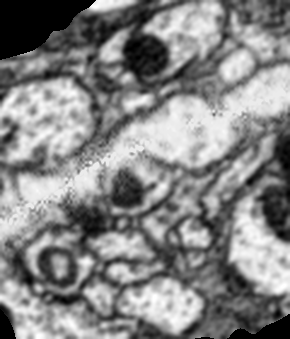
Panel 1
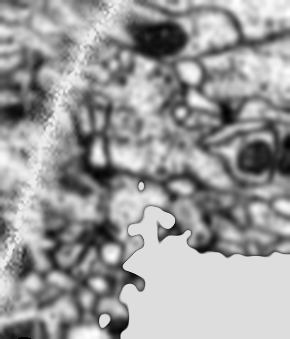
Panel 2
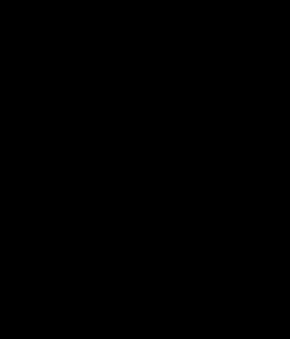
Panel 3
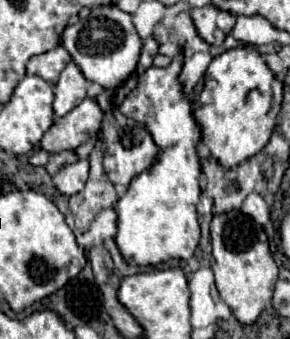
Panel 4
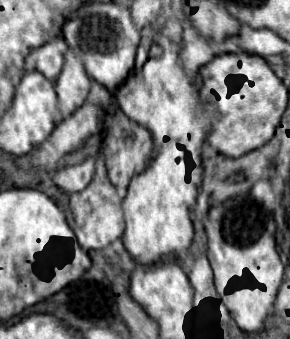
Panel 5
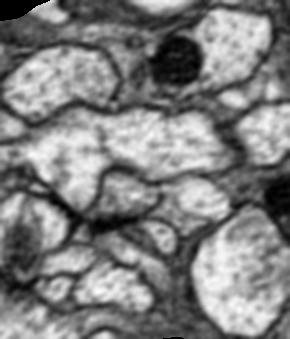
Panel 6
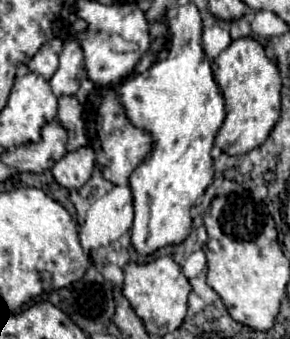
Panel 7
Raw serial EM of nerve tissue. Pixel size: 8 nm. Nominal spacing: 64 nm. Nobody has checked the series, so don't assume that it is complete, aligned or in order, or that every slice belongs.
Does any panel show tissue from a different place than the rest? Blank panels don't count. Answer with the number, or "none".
2

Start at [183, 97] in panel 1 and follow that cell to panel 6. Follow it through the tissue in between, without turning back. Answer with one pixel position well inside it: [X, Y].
[69, 155]

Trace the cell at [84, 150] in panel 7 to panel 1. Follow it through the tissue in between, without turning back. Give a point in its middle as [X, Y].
[194, 233]

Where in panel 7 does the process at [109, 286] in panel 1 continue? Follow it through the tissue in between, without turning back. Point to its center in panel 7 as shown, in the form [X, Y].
[47, 60]

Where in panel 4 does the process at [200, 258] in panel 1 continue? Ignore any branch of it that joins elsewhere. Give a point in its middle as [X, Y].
[54, 165]

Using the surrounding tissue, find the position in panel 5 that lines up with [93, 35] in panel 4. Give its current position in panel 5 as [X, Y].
[94, 32]

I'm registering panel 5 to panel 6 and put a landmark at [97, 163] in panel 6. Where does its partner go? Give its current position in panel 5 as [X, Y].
[158, 129]

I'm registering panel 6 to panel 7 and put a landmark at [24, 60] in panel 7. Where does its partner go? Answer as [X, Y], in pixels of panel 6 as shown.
[60, 310]

